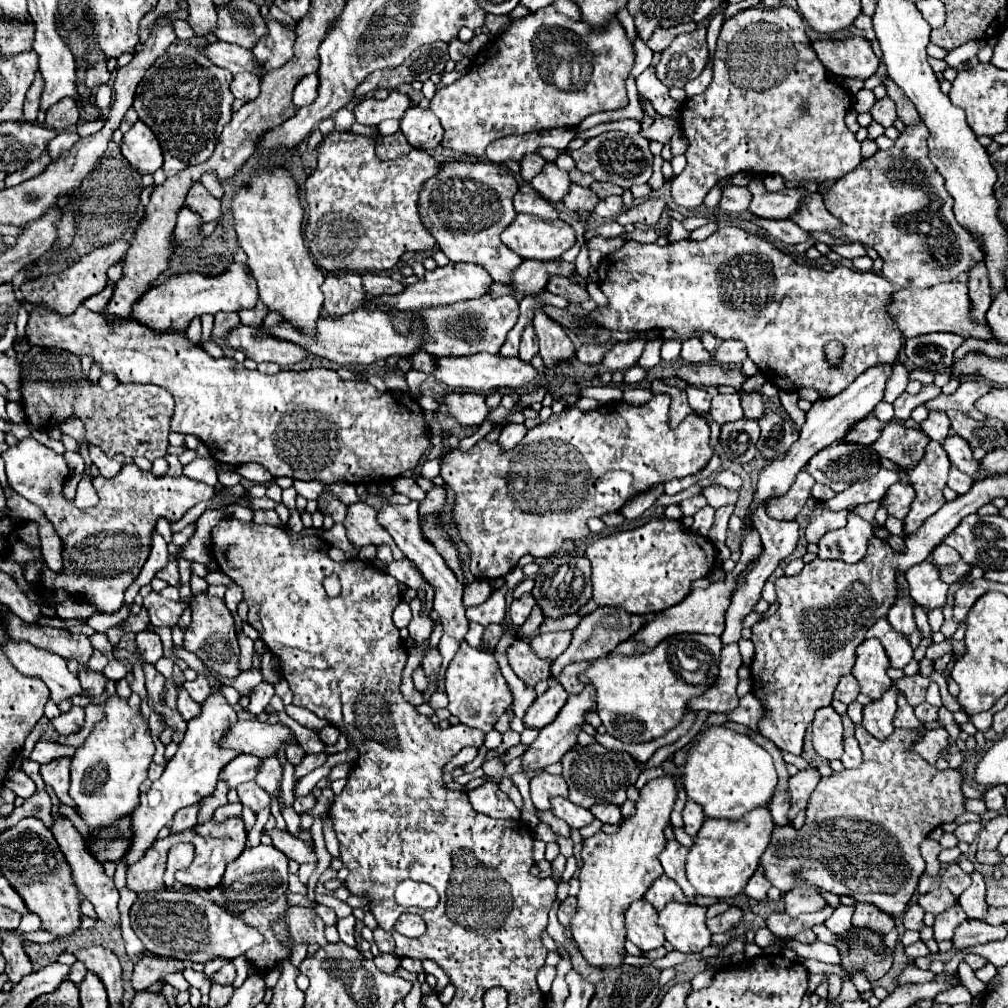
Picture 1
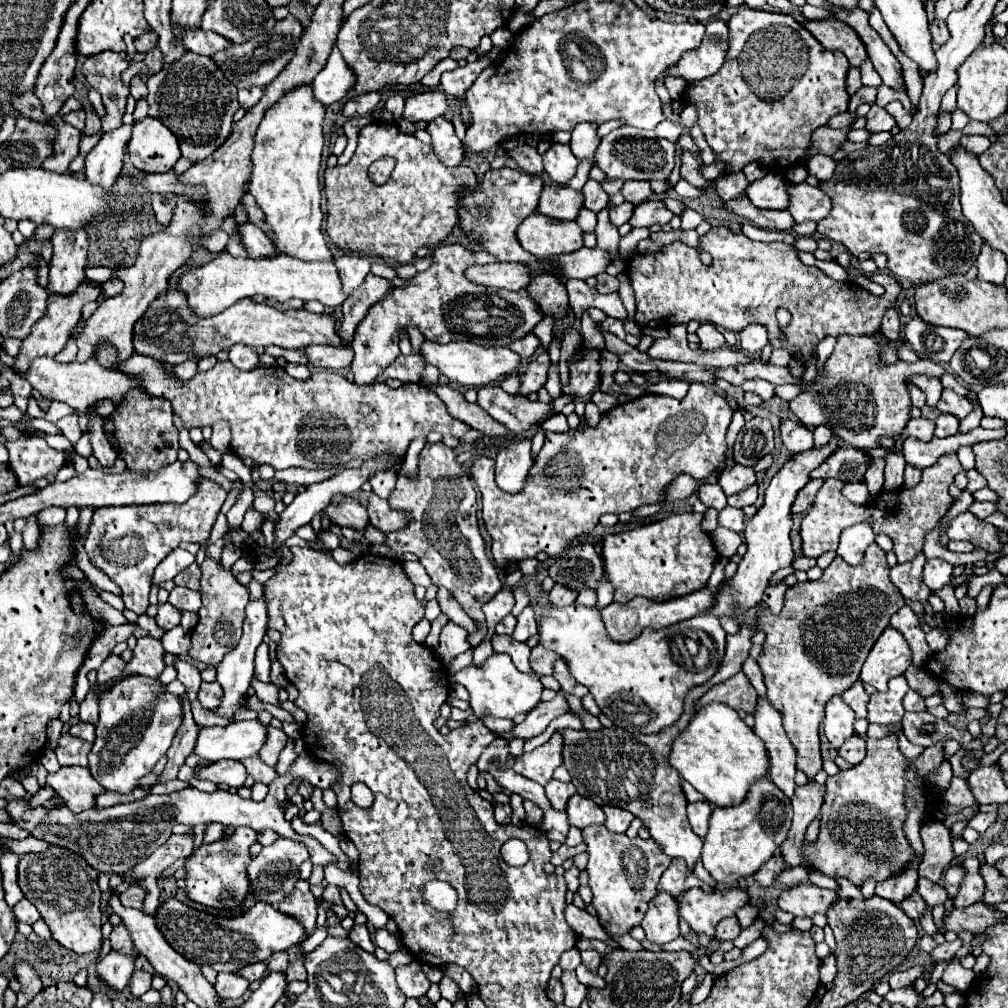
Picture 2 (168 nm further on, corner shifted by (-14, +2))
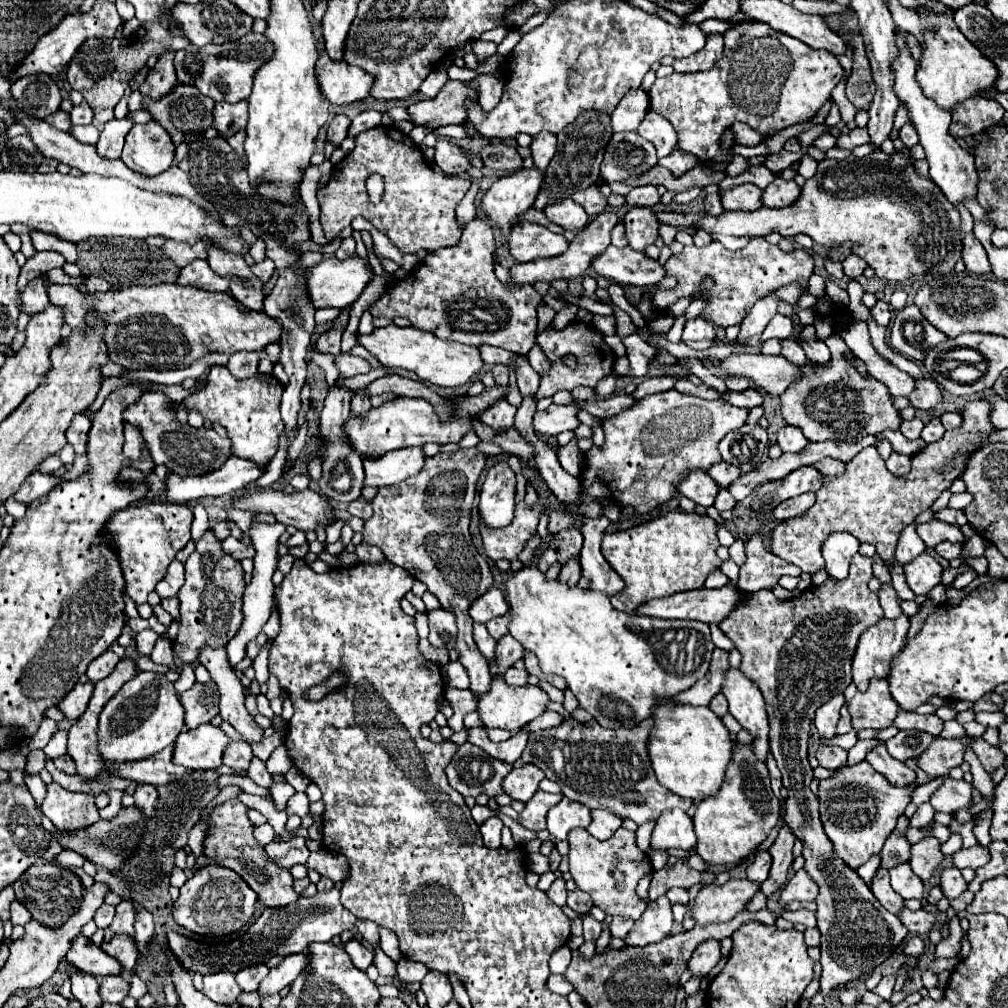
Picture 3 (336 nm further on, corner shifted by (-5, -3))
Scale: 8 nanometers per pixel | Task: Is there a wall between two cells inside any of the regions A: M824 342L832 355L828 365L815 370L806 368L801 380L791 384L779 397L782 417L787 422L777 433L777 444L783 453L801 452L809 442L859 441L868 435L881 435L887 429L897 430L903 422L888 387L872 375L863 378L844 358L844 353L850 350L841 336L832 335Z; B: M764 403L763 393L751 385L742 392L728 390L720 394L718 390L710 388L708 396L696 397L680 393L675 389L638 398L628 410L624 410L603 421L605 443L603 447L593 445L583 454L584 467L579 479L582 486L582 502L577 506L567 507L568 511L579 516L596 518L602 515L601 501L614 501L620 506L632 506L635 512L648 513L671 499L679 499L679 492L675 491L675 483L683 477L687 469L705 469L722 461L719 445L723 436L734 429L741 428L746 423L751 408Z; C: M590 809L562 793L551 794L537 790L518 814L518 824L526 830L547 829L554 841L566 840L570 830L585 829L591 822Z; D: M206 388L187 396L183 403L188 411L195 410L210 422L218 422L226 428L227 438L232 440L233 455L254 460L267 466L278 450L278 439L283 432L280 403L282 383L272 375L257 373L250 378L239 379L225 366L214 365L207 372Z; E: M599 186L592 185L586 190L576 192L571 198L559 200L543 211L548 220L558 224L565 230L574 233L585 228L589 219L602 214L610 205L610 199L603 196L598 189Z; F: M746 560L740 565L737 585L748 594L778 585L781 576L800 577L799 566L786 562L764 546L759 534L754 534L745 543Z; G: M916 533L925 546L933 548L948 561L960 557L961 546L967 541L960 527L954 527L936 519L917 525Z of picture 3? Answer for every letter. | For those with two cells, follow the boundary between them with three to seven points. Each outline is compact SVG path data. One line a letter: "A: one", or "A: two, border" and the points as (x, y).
A: two, border (787, 424), (796, 425), (809, 441)
B: two, border (699, 397), (721, 398), (731, 405), (750, 409)
C: two, border (563, 797), (545, 814), (546, 828)
D: one
E: two, border (571, 196), (581, 207), (589, 218)
F: one
G: two, border (961, 545), (958, 542), (944, 540), (940, 541), (934, 548)

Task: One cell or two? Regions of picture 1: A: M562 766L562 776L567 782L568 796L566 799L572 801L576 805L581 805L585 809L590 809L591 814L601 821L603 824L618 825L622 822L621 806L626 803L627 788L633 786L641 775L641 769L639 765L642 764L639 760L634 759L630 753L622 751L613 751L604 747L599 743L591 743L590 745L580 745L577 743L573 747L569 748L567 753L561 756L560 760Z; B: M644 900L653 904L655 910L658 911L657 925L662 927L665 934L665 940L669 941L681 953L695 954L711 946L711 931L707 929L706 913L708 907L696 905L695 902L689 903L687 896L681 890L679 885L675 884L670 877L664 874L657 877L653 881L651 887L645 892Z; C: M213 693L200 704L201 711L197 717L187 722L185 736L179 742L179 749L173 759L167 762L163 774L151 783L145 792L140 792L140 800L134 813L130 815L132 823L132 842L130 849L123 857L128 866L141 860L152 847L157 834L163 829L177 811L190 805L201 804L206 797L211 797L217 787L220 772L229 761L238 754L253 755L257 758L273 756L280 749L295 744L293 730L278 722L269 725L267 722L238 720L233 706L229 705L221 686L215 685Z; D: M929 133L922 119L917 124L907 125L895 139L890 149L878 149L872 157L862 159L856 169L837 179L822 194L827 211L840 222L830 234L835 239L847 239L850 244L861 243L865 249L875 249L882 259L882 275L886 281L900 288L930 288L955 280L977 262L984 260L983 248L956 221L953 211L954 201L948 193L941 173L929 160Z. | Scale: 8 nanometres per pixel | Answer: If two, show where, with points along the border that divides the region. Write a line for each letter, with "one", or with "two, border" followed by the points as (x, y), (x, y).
A: two, border (589, 808), (601, 801), (614, 803), (619, 808)
B: two, border (688, 902), (683, 903), (671, 900), (658, 912)
C: two, border (237, 719), (219, 739), (219, 744), (223, 748), (235, 750), (238, 753)
D: one

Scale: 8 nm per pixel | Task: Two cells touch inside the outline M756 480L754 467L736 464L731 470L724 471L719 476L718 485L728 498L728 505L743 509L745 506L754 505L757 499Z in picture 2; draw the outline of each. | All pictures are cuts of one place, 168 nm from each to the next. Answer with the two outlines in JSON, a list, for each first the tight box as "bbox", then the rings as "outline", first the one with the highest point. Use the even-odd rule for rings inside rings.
[{"bbox":[718,464,757,498],"outline":[[[736,464],[731,470],[724,471],[719,476],[718,485],[724,495],[729,498],[740,491],[756,486],[757,474],[754,467]]]},{"bbox":[728,486,758,509],"outline":[[[752,486],[729,497],[728,505],[736,507],[736,509],[743,509],[745,506],[754,505],[757,496],[758,486]]]}]

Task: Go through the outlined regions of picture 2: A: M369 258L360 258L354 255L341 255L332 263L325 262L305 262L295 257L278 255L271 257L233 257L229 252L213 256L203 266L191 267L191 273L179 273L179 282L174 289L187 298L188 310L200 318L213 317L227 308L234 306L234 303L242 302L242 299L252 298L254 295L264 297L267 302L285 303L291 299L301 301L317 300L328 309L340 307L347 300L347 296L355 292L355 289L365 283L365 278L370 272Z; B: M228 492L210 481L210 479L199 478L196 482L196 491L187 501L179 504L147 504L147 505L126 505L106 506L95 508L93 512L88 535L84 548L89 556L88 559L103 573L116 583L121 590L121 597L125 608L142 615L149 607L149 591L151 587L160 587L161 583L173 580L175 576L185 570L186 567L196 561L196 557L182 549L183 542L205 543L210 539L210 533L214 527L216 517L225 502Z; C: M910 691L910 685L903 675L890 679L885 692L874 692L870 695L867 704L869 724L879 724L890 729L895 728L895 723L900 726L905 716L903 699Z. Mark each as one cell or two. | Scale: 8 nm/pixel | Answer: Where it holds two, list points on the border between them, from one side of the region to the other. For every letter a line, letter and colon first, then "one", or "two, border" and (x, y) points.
A: two, border (334, 262), (341, 283), (341, 291), (346, 296)
B: two, border (180, 545), (176, 546), (151, 572), (151, 586)
C: one

